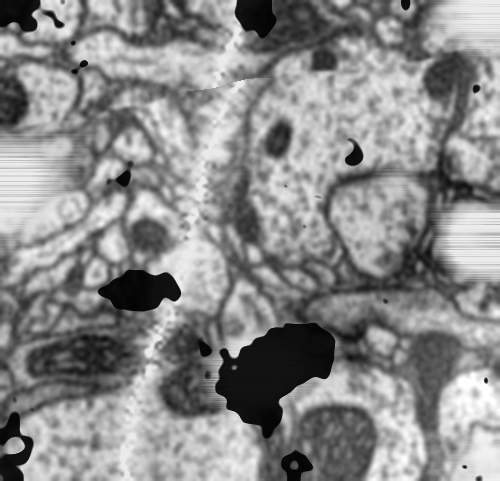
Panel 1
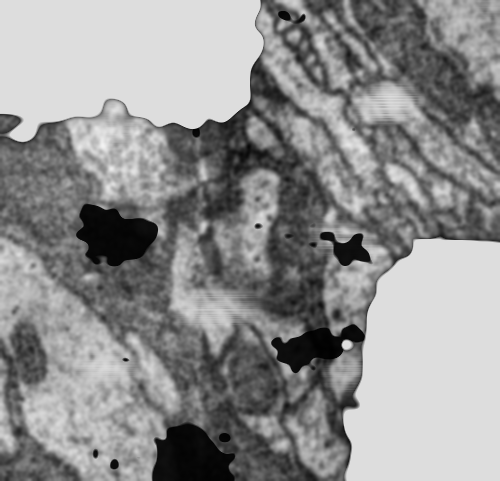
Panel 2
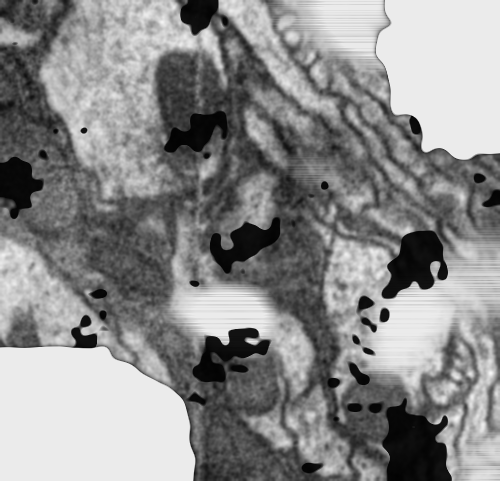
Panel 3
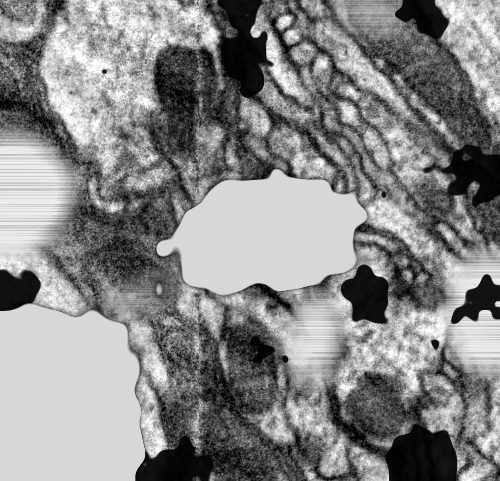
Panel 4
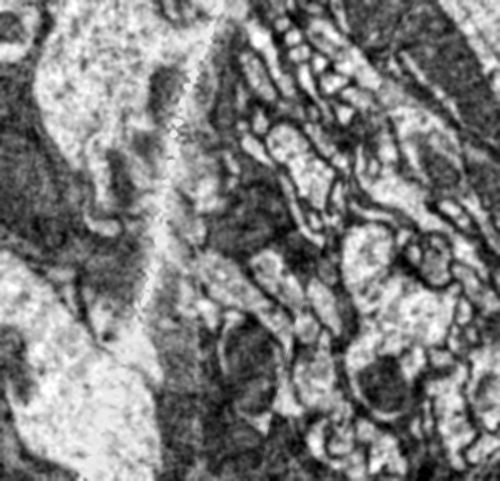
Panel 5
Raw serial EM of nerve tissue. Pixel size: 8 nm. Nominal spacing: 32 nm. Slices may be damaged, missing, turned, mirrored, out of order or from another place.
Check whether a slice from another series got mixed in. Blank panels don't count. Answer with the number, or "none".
1

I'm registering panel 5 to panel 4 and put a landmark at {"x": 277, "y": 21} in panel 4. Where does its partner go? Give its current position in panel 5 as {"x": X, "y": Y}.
{"x": 275, "y": 23}

